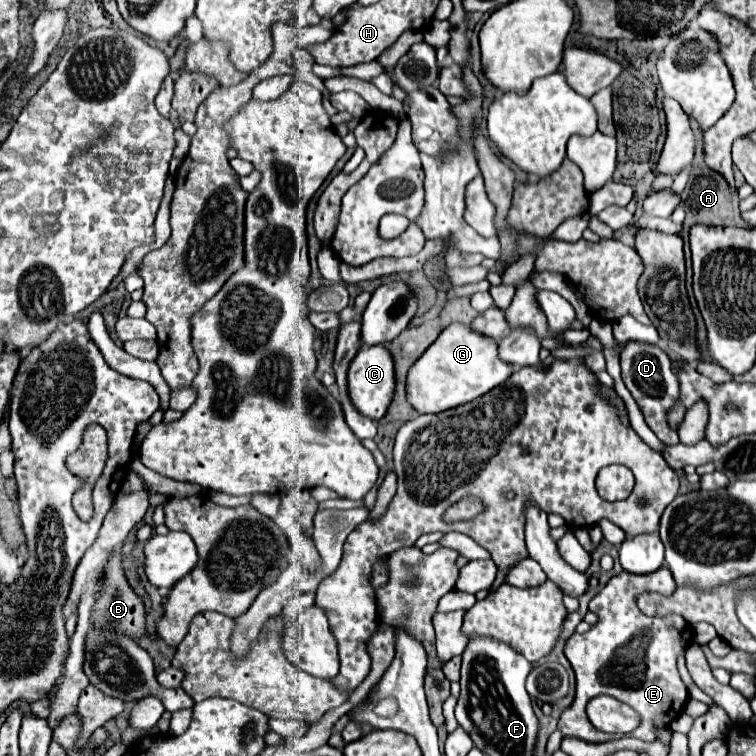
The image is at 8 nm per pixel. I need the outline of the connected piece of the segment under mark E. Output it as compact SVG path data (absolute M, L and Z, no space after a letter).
M665 566L651 574L631 574L623 570L589 602L589 610L599 616L599 622L585 634L573 634L565 644L565 656L577 678L577 696L559 718L557 728L563 736L581 738L585 742L615 740L615 734L595 730L585 714L585 704L599 694L609 694L629 704L639 714L641 724L627 736L635 736L645 742L655 742L657 732L661 728L669 728L669 724L681 714L687 690L677 670L677 658L691 642L691 628L681 616L649 618L635 604L635 596L641 592L669 594L675 586L677 584Z

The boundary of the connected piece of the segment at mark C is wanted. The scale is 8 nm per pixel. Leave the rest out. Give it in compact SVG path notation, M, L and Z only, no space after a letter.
M383 344L361 348L349 366L347 384L349 384L351 402L355 404L355 408L361 414L369 416L371 420L381 420L387 414L387 408L391 406L393 394L395 394L395 360L391 352Z

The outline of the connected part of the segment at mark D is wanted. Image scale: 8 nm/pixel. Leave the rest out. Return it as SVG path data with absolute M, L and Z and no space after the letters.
M627 342L621 352L621 376L627 390L633 394L635 402L639 404L645 422L657 434L663 444L677 444L679 436L669 424L669 410L679 402L679 382L671 370L671 362L665 350L655 344L641 344L641 342Z

